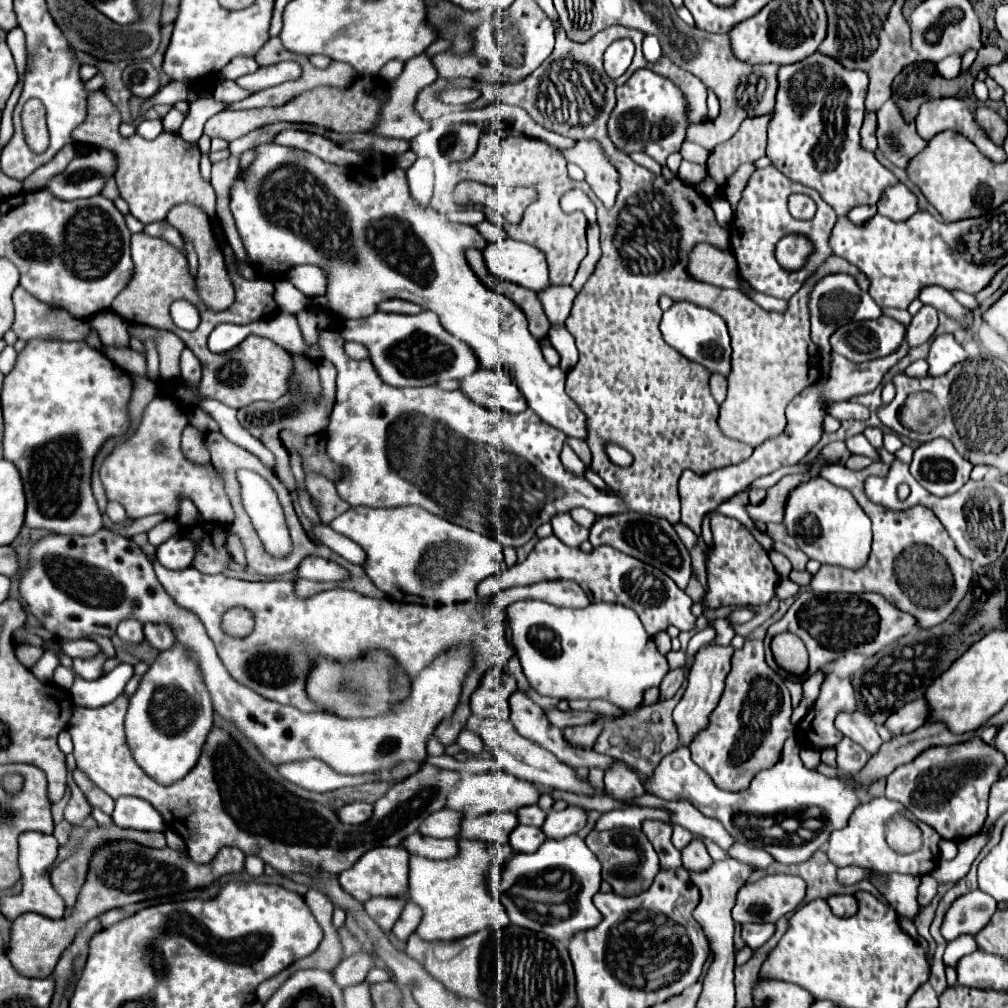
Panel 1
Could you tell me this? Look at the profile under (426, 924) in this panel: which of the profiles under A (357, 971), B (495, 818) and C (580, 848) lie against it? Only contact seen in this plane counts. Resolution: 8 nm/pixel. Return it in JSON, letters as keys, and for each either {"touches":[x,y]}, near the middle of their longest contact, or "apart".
{"A":"apart","B":{"touches":[475,840]},"C":{"touches":[486,883]}}

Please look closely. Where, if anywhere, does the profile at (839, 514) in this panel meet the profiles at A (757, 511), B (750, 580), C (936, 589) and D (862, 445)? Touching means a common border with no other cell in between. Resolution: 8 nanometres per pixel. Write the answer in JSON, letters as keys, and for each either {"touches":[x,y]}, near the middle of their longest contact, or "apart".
{"A":{"touches":[790,491]},"B":"apart","C":{"touches":[867,517]},"D":"apart"}

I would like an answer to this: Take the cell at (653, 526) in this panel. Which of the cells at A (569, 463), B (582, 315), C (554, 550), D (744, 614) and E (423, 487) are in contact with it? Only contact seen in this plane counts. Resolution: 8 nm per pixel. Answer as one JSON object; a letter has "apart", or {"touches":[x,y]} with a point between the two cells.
{"A":"apart","B":{"touches":[652,515]},"C":{"touches":[643,561]},"D":"apart","E":{"touches":[611,514]}}

